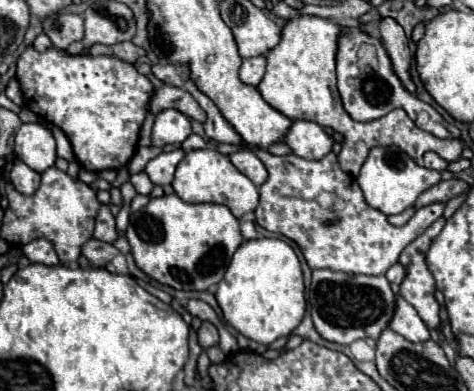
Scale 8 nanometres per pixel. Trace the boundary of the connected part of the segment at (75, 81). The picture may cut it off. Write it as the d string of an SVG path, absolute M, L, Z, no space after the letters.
M28 47L18 59L16 79L24 95L24 107L40 115L42 119L58 125L66 133L80 167L98 173L104 169L120 169L128 165L136 151L140 125L148 113L150 95L154 93L152 83L144 75L140 75L134 65L106 55L62 55L58 49L38 53Z

